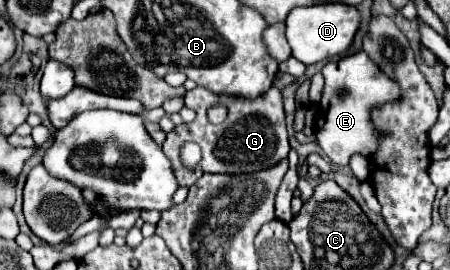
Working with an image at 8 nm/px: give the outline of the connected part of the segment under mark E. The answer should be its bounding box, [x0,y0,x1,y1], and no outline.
[314,51,400,167]

